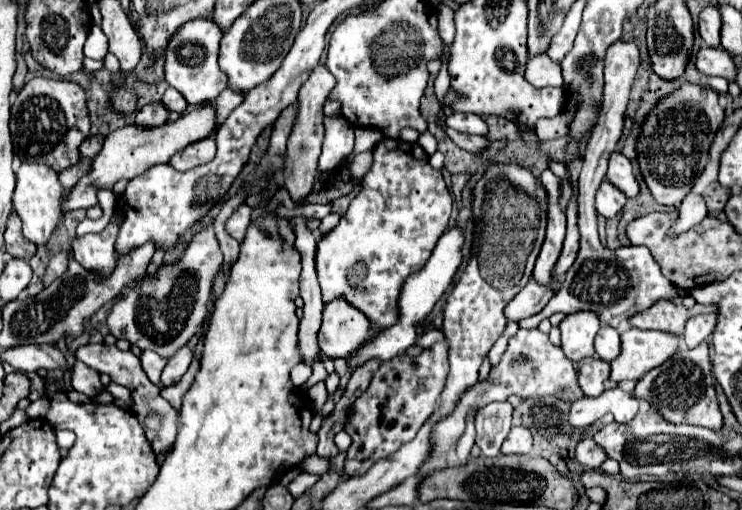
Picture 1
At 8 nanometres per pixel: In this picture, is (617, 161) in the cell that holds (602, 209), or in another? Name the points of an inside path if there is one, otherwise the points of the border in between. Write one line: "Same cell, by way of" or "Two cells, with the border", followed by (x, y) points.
Two cells, with the border (606, 178), (607, 181), (610, 181), (613, 185), (615, 185), (616, 188), (619, 188), (628, 198)

